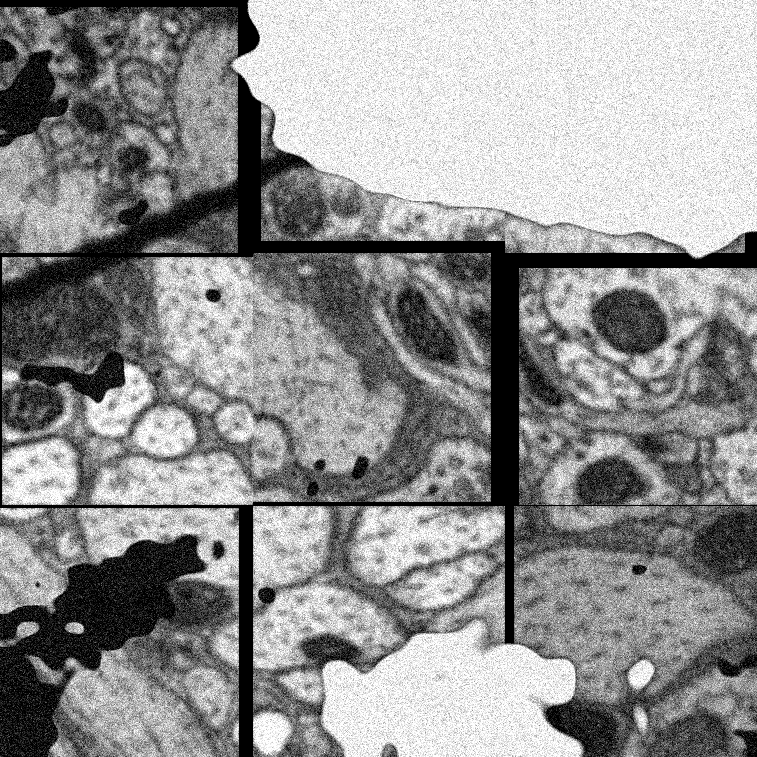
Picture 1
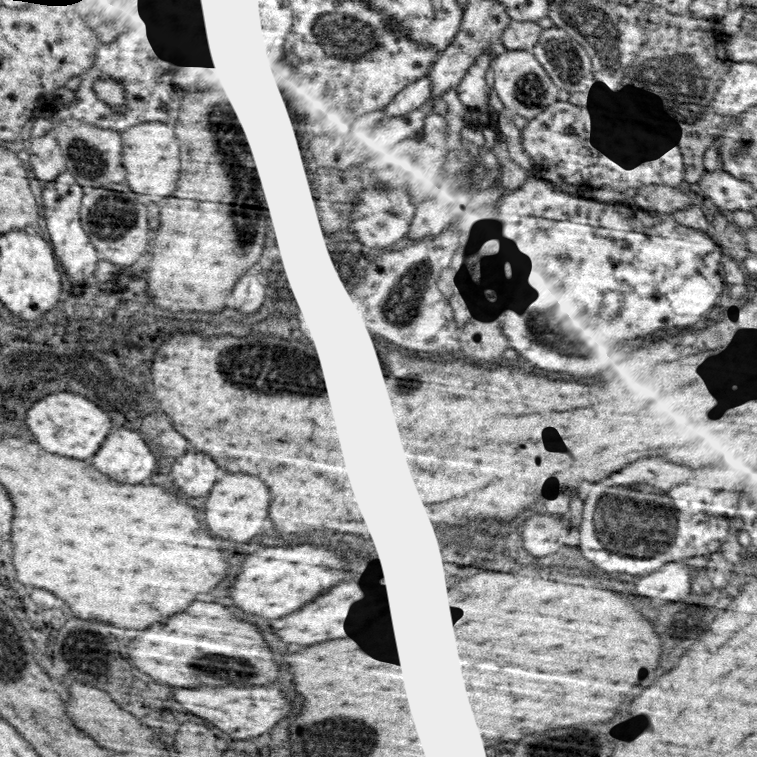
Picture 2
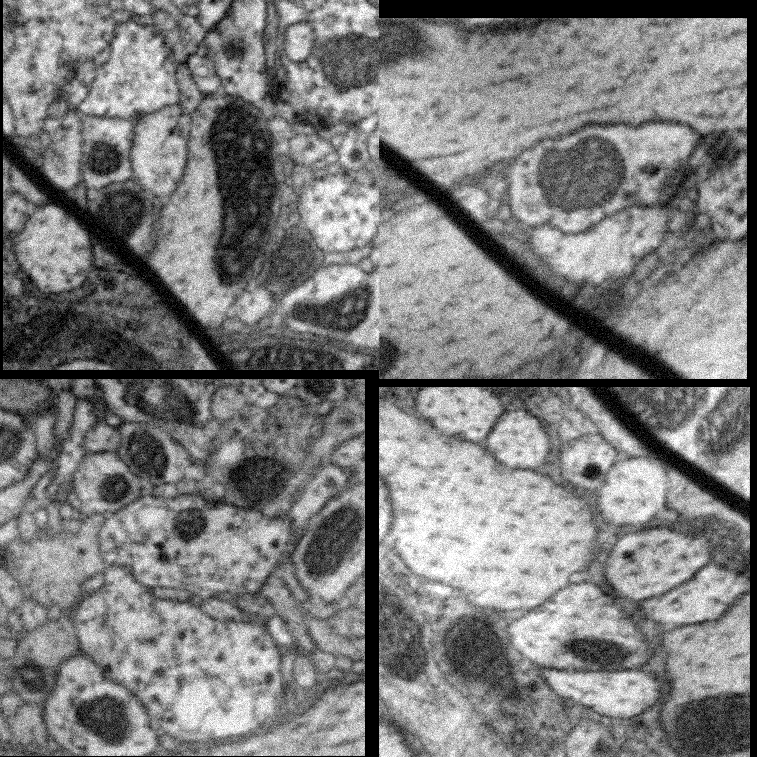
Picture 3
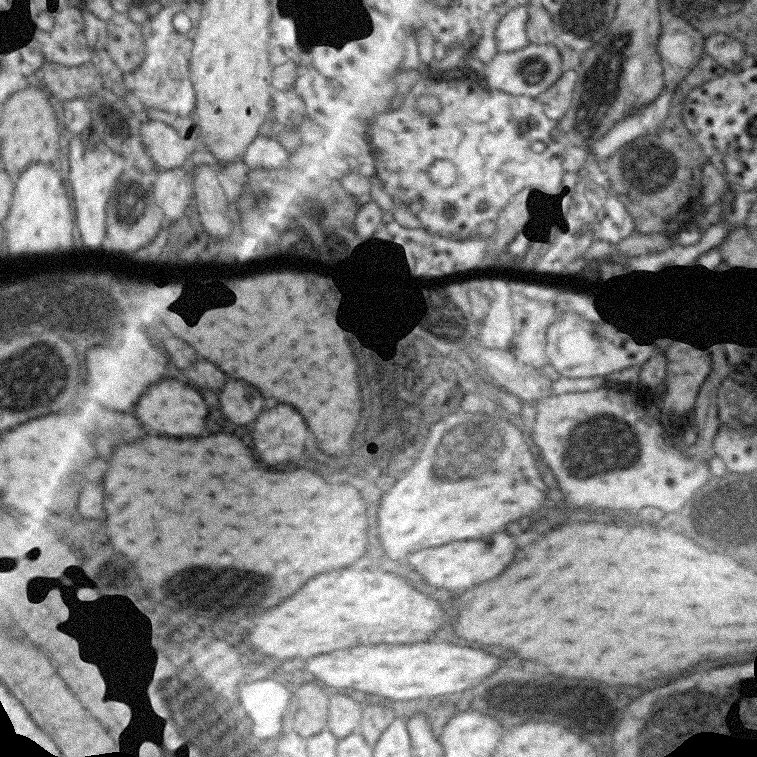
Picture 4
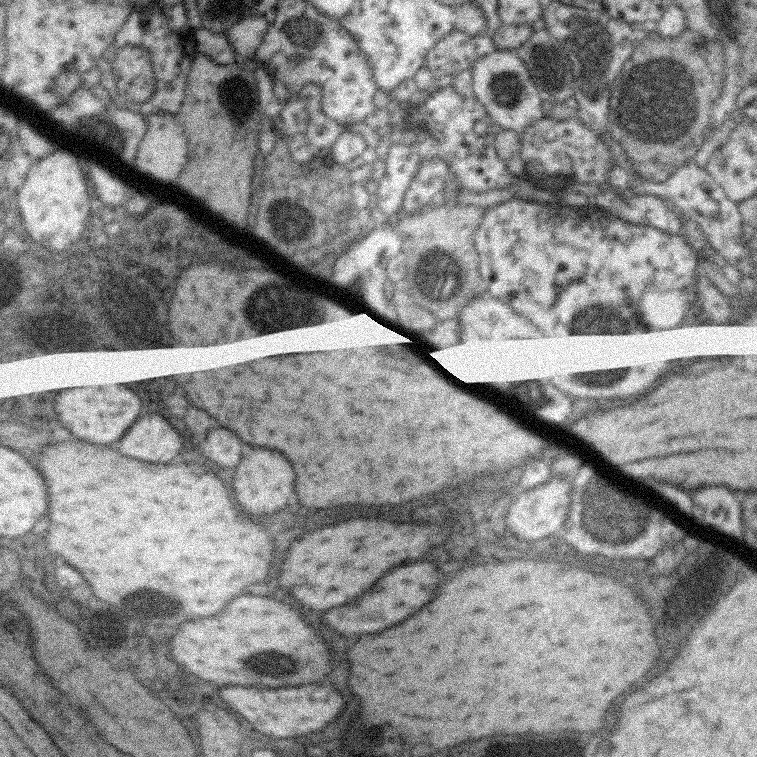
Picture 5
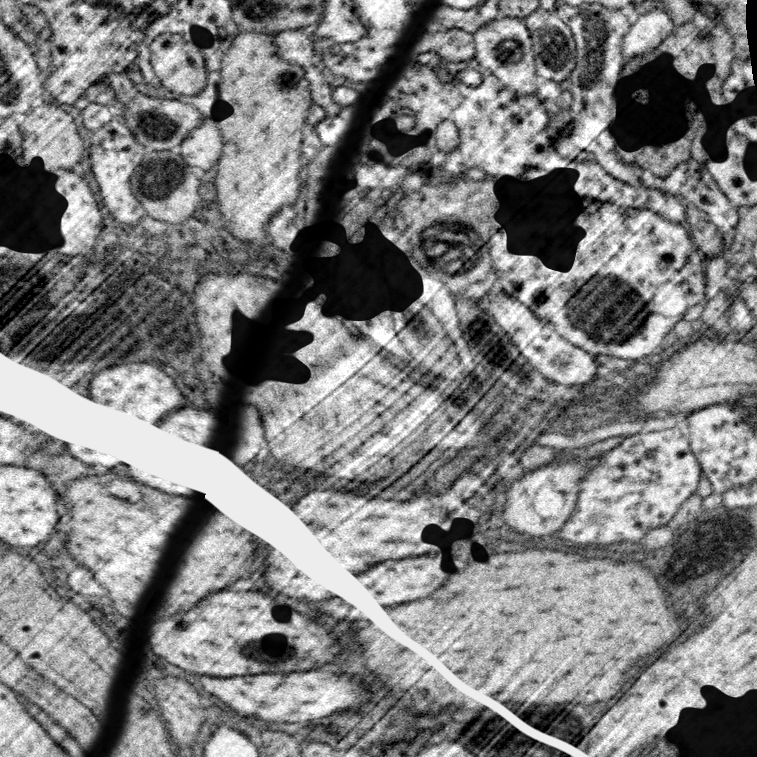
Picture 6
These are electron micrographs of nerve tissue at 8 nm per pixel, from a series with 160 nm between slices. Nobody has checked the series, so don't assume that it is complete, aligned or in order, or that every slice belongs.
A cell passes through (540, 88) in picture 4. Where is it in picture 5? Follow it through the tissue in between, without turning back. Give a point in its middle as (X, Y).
(501, 81)

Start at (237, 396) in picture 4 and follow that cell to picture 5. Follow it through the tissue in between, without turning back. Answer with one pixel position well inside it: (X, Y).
(224, 450)

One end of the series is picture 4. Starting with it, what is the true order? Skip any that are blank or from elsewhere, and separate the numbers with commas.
4, 1, 6, 5, 2, 3

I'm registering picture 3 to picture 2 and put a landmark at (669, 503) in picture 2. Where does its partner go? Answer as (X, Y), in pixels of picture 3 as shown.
(617, 151)

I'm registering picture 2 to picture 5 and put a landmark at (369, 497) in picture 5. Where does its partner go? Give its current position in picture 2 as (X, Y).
(345, 515)

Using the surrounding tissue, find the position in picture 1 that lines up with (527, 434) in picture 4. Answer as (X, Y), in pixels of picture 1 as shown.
(542, 470)

